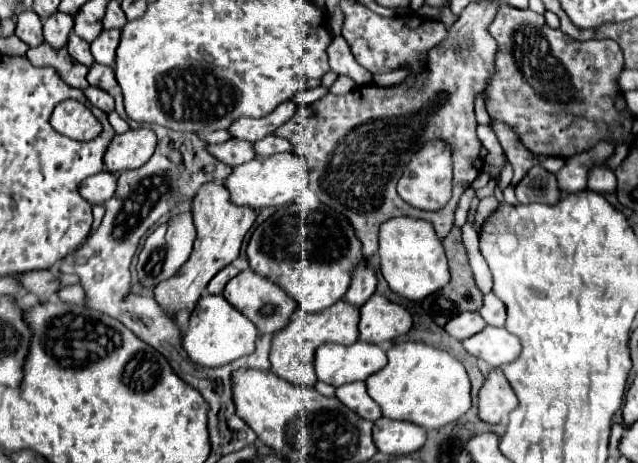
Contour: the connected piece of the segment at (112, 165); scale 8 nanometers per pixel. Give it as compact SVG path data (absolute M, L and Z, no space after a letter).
M149 127L129 129L123 135L115 135L105 151L105 167L111 173L137 169L147 163L157 147L157 135Z

